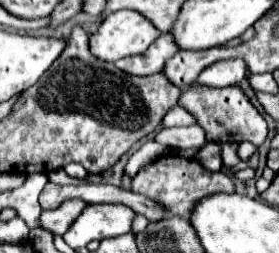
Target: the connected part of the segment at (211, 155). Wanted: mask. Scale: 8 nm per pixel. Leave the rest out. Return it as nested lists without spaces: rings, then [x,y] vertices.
[[[216,143],[206,145],[206,149],[200,149],[200,151],[198,151],[198,155],[196,155],[196,159],[198,159],[204,167],[208,167],[210,171],[220,171],[220,167],[222,167],[220,147],[218,147]]]

